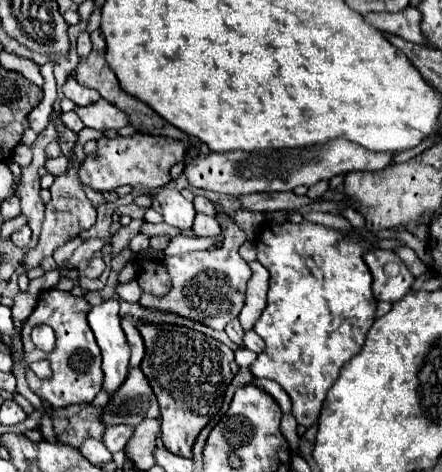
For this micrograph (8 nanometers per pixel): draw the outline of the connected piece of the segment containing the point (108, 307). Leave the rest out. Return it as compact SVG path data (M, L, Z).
M114 298L102 300L88 312L88 324L96 336L102 350L102 370L104 370L104 390L114 394L118 386L126 380L130 348L120 328L120 304Z

